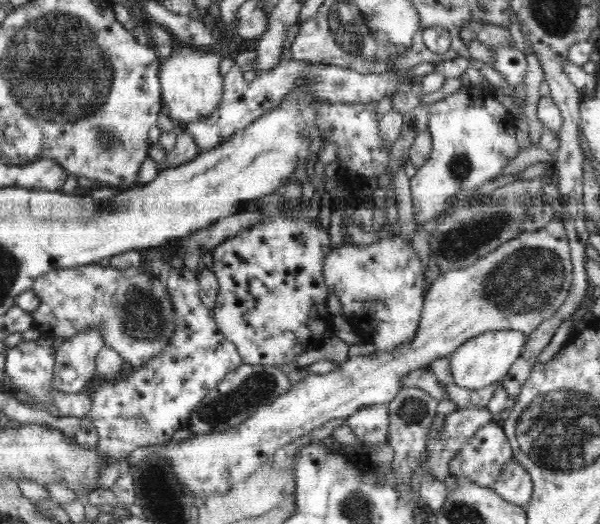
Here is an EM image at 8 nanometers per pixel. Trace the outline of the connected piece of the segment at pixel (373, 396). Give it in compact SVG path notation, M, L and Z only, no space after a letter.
M552 219L543 228L536 231L519 233L515 238L498 246L493 252L478 258L467 268L458 268L440 274L426 292L419 326L409 342L400 344L392 351L376 350L374 354L347 358L332 372L327 374L310 373L293 385L286 393L260 406L243 424L229 428L225 432L197 434L177 442L137 448L129 452L129 469L137 467L151 456L165 459L173 471L175 482L182 486L183 492L191 492L195 506L201 500L207 500L215 492L229 492L234 485L247 479L256 469L266 464L276 451L297 438L308 436L315 428L320 428L329 420L347 419L362 407L375 404L391 403L403 388L401 380L418 368L428 366L439 357L447 357L464 342L479 336L483 332L518 330L529 336L544 320L555 316L555 312L565 302L573 280L573 263L569 239L560 219Z

